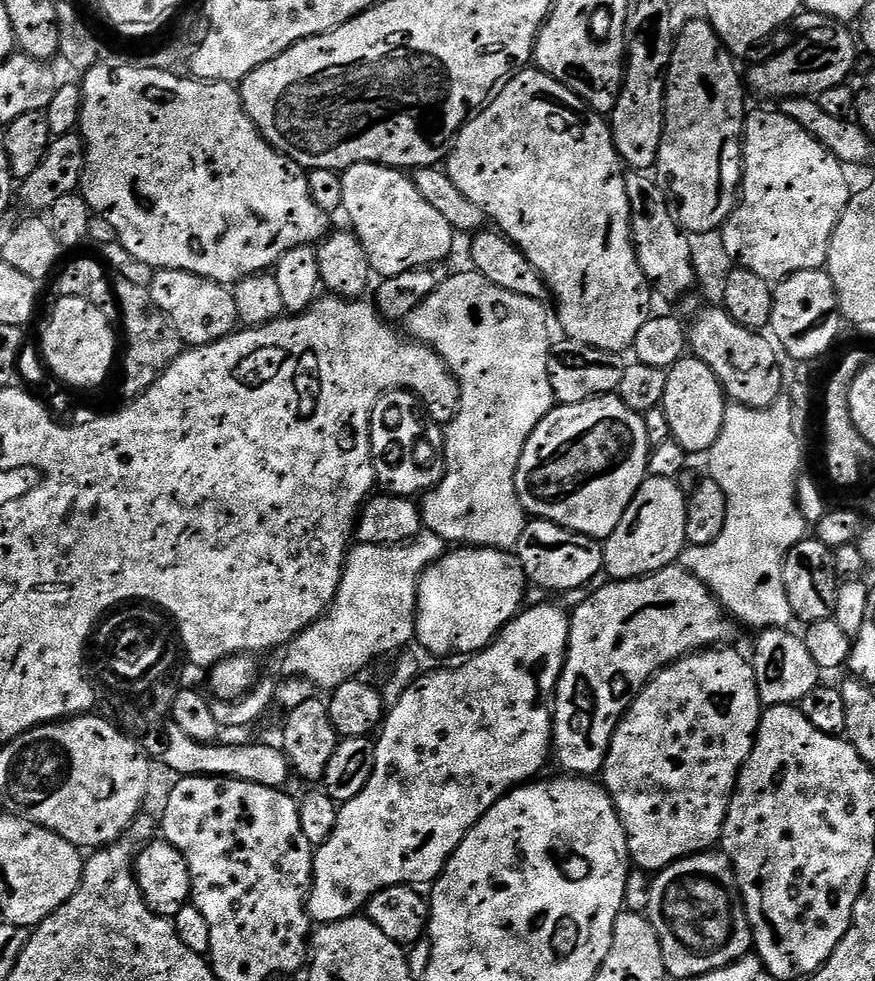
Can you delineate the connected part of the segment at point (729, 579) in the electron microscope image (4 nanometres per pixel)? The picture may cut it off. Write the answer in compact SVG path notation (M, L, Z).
M788 398L775 400L769 408L751 408L745 404L729 403L724 409L724 421L722 422L722 430L718 434L718 442L714 442L714 446L708 449L706 459L708 459L707 475L714 482L718 482L718 486L722 486L722 494L726 494L726 506L728 507L728 517L726 518L726 526L722 526L722 534L718 534L718 538L714 538L714 542L710 542L706 546L688 546L680 553L678 561L679 567L685 568L690 574L698 577L715 596L716 601L724 607L724 611L737 625L745 624L748 628L756 628L755 630L763 630L766 628L782 628L787 629L788 623L793 623L794 617L790 610L790 602L786 598L786 586L782 582L782 570L784 569L784 559L790 549L792 549L799 540L805 539L806 525L804 515L800 513L800 507L796 501L796 486L801 479L800 463L804 460L804 452L800 449L800 436L795 432L796 416L793 401Z

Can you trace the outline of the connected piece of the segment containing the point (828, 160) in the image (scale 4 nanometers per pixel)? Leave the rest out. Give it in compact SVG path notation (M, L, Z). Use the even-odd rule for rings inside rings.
M772 110L772 112L749 111L744 122L744 139L742 141L742 191L738 197L736 209L728 217L722 229L726 251L730 254L734 264L758 274L758 278L769 282L785 280L787 276L793 276L795 272L802 270L823 269L828 263L828 247L832 241L836 224L842 218L848 201L854 195L853 189L848 189L848 176L844 172L847 172L845 165L836 160L834 154L830 154L826 150L826 146L822 146L822 142L814 139L798 122L786 118L779 110Z

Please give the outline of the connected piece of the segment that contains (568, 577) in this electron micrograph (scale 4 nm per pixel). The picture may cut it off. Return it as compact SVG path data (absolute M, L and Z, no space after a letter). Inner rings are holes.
M539 518L525 523L514 555L523 566L525 577L548 592L566 594L575 588L588 588L594 577L604 572L604 546L601 541Z

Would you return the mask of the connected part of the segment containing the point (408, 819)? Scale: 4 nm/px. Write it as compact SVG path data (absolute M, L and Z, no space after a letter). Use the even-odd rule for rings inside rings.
M528 608L517 615L515 621L484 649L482 654L467 657L460 668L460 672L432 672L428 680L417 678L404 695L396 698L387 709L386 719L378 732L376 745L376 761L370 782L366 782L364 791L356 795L354 806L340 808L340 823L334 826L331 840L317 847L314 852L314 886L308 895L308 916L314 922L331 922L334 920L348 920L350 917L363 913L369 900L374 894L386 890L390 886L411 884L413 886L431 885L442 874L444 863L458 850L462 838L466 838L474 825L513 788L531 781L541 775L540 767L550 760L550 737L552 734L552 708L550 701L556 691L556 682L564 669L564 659L568 653L568 639L572 625L569 613L560 608Z

